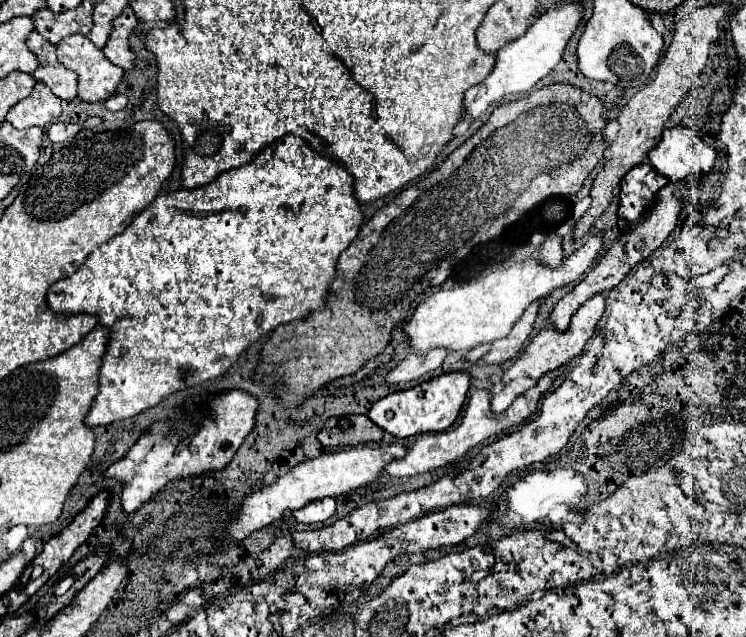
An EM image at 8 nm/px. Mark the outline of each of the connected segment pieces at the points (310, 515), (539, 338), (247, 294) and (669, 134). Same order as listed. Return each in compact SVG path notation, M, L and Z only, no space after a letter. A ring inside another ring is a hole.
M335 500L333 502L309 502L307 506L295 510L293 516L297 522L317 524L317 522L325 522L327 518L331 518L333 512L335 512Z
M607 292L593 294L593 296L577 310L577 314L573 314L571 324L569 324L569 328L567 328L565 332L557 332L555 328L545 328L545 330L541 330L541 332L531 340L531 344L525 348L525 352L523 352L523 354L513 362L513 366L505 372L505 376L503 376L505 388L503 388L499 394L495 394L495 396L493 396L493 402L491 402L493 412L499 412L499 414L501 414L503 410L507 410L507 408L511 406L511 402L513 402L517 396L525 394L531 386L535 386L543 374L547 374L547 372L551 372L551 370L557 370L559 366L565 366L565 364L569 364L575 356L579 356L581 350L583 350L583 346L587 344L587 340L593 336L593 332L595 332L595 328L597 328L597 324L599 324L599 320L601 320L601 316L603 316L603 312L605 312L605 300L607 300Z
M291 134L285 138L279 138L277 142L273 142L273 146L267 146L265 150L261 150L261 154L253 158L253 162L233 168L229 172L223 172L207 186L201 186L195 190L177 190L171 194L157 196L131 222L129 228L125 228L119 236L101 244L97 250L93 250L89 258L85 260L85 264L75 274L55 282L47 292L47 306L55 314L91 314L99 320L99 326L109 330L109 344L101 358L101 368L99 368L99 394L93 398L93 404L85 416L85 426L95 428L95 426L131 418L159 404L165 396L177 390L191 388L201 382L213 380L221 376L231 364L235 364L241 352L249 344L253 344L267 332L275 330L279 324L289 324L293 320L305 318L311 310L321 310L325 306L329 284L335 278L335 260L357 236L361 220L363 220L363 214L359 210L359 202L353 198L353 178L345 172L345 168L337 162L331 162L329 158L323 158L323 154L307 146L303 138L297 138Z
M689 126L665 129L659 146L649 152L653 168L671 182L679 182L687 176L699 180L711 170L715 156L717 152Z

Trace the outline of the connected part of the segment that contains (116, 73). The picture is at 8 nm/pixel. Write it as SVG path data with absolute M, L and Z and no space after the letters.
M71 34L67 38L63 38L57 44L57 58L59 62L77 74L77 98L83 102L99 102L99 100L107 100L111 94L115 94L117 84L123 78L123 70L115 64L111 64L103 52L99 48L95 48L87 36L77 36Z

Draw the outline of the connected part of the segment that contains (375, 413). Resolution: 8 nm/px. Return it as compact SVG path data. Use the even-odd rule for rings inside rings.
M447 372L447 374L427 380L423 384L417 384L415 388L399 390L399 392L393 392L393 394L377 400L369 410L369 418L377 426L381 426L385 432L389 432L397 438L409 438L409 436L423 434L423 432L443 432L455 422L457 414L461 412L469 386L471 386L471 374ZM387 410L393 410L393 418L385 416Z

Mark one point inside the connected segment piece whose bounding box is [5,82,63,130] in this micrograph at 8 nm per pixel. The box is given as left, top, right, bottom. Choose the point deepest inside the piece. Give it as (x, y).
(41, 108)

